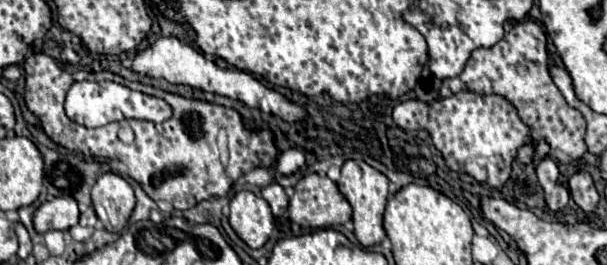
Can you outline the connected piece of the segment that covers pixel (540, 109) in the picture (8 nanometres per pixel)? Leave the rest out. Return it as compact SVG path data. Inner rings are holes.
M535 20L514 24L512 30L490 48L476 48L462 74L442 82L440 96L446 98L462 90L504 96L516 108L520 120L528 126L532 140L546 140L550 144L550 156L562 164L572 164L588 150L584 144L584 118L580 118L580 112L568 106L564 98L560 98L560 90L552 86L552 78L548 74L546 33ZM520 64L524 66L524 72L518 70Z

